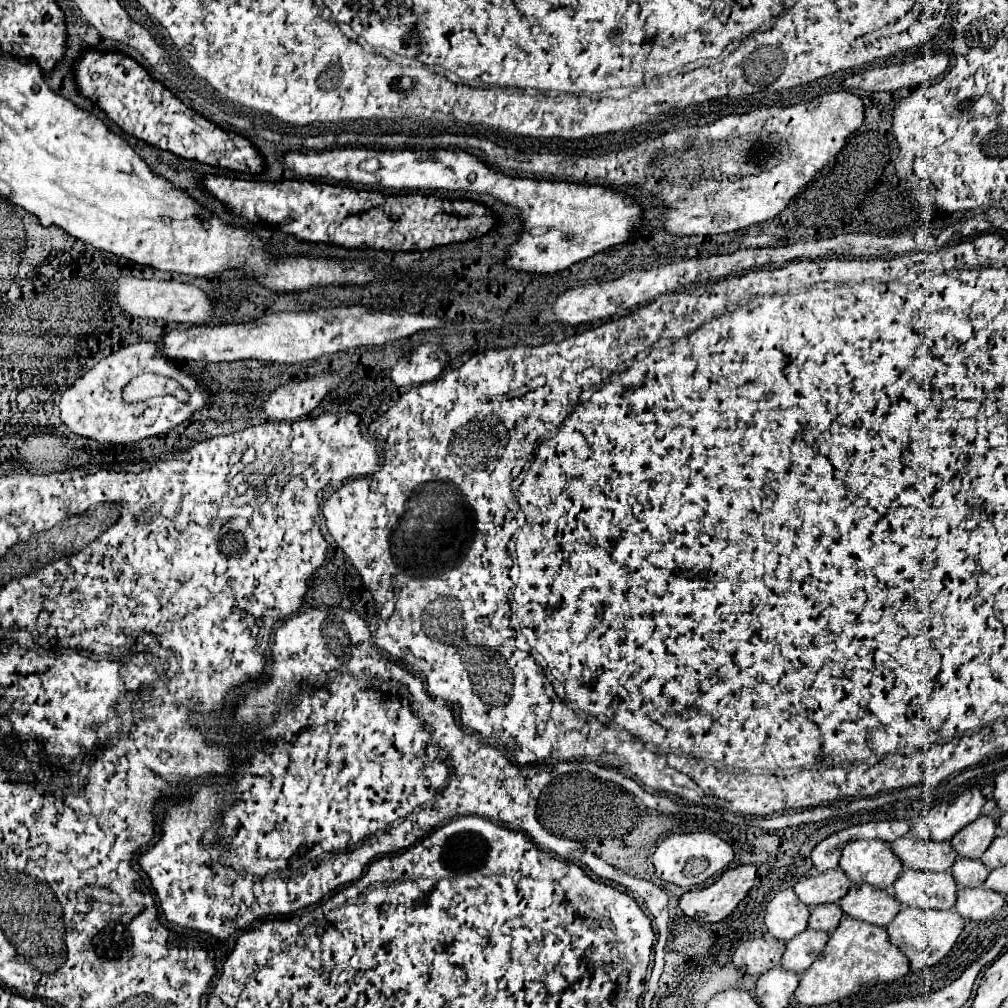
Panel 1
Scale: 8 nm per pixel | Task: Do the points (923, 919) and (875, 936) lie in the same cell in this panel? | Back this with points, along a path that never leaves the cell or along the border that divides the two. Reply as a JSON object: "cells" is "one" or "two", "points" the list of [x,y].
{"cells":"two","points":[[886,928],[890,942],[894,946],[896,946],[896,948],[898,948],[900,952],[903,952],[906,955],[906,958],[908,958],[909,971]]}

